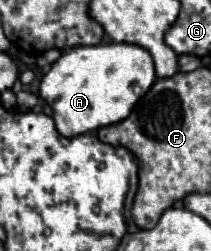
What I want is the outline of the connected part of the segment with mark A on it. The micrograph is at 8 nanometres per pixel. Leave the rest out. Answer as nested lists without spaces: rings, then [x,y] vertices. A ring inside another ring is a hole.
[[[108,43],[74,47],[60,55],[40,83],[40,97],[52,107],[60,135],[78,137],[120,123],[134,103],[156,83],[152,57],[140,45]]]

